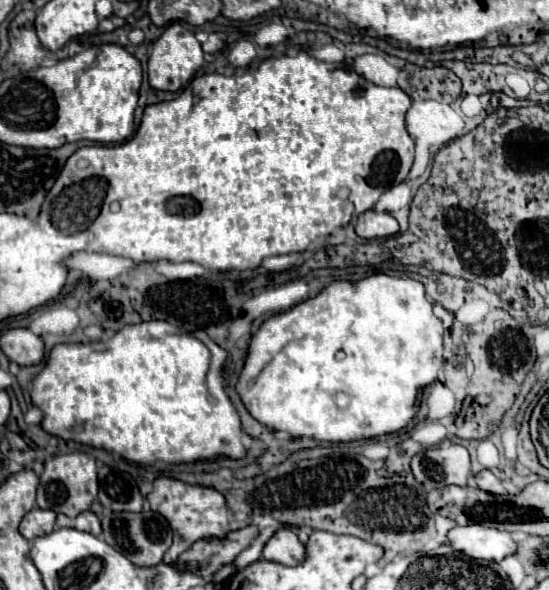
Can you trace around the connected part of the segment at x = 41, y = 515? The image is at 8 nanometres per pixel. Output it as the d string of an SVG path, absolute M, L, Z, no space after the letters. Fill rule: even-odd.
M33 508L31 512L27 512L23 516L19 532L27 540L35 540L37 536L45 536L45 534L53 532L53 528L55 528L55 512Z

